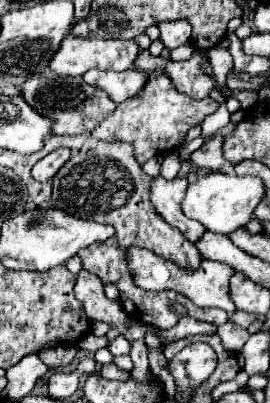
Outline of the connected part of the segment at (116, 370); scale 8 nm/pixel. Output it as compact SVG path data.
M108 365L108 367L102 367L100 377L104 377L104 379L118 379L118 381L126 381L126 379L130 377L130 373L128 373L128 371L124 371L124 369L120 369L120 367L116 367L116 365Z

